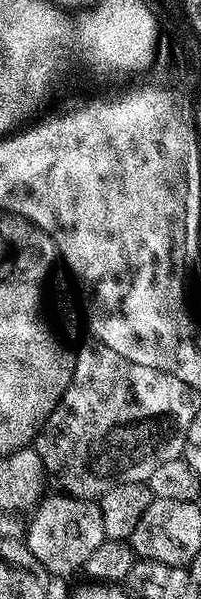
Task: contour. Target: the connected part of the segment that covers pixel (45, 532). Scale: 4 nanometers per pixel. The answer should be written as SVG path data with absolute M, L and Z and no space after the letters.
M53 495L39 500L29 513L30 520L28 516L24 524L24 543L32 558L36 558L36 562L40 562L40 566L44 566L51 577L58 578L81 570L92 550L96 550L96 546L106 540L106 535L97 503L76 496Z

